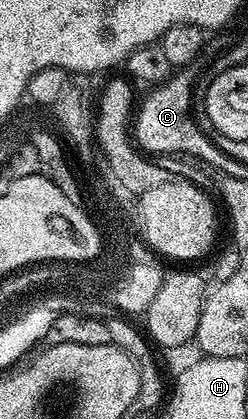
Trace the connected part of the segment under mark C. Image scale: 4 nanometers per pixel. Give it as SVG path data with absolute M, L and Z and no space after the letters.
M195 67L175 69L169 78L155 85L144 101L139 101L138 111L134 116L134 139L145 153L152 152L196 152L199 148L207 149L209 142L196 125L192 90L198 72Z

